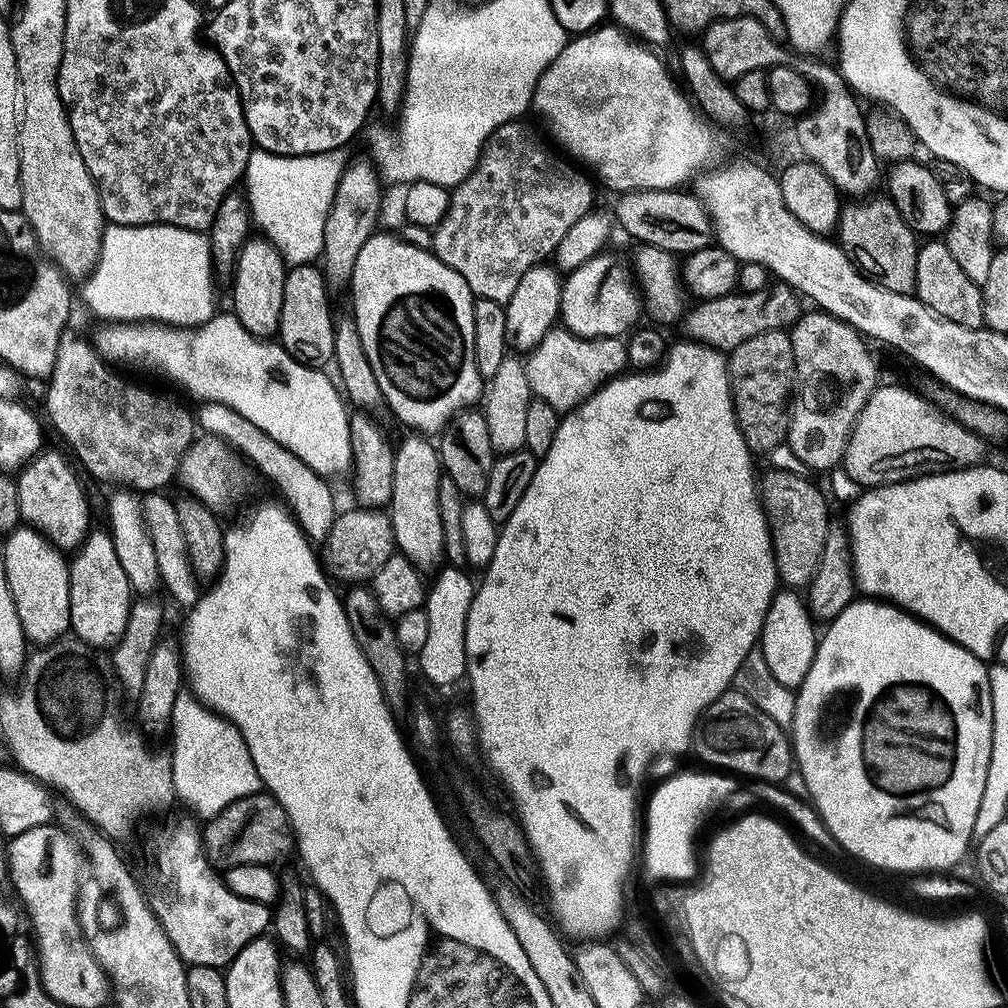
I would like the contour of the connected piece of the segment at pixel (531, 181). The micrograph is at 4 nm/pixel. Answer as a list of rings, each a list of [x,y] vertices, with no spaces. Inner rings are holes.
[[[524,123],[504,124],[494,130],[492,139],[480,153],[476,169],[451,189],[446,214],[432,232],[431,251],[443,264],[450,266],[450,270],[466,278],[466,286],[470,286],[473,297],[503,305],[507,304],[510,294],[514,294],[522,274],[534,265],[547,261],[555,253],[558,242],[566,238],[566,230],[570,230],[578,218],[594,208],[593,181],[588,181],[583,176],[585,173],[563,155],[555,156],[540,141],[539,134]]]

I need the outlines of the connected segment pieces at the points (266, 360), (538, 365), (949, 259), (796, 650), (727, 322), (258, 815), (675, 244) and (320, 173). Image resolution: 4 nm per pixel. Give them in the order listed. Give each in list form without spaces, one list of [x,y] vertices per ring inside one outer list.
[[[225,310],[224,313],[222,312],[214,314],[205,324],[201,324],[198,328],[177,328],[155,322],[108,322],[100,326],[100,329],[96,332],[96,337],[91,337],[90,343],[95,348],[96,353],[113,366],[129,364],[132,368],[149,368],[152,372],[161,372],[166,379],[181,384],[190,395],[197,396],[197,401],[230,406],[230,410],[242,414],[242,418],[250,418],[250,422],[254,422],[254,426],[258,426],[258,430],[266,430],[266,434],[270,434],[270,438],[274,438],[274,442],[282,445],[289,457],[297,456],[312,471],[309,473],[315,474],[317,477],[331,478],[330,476],[340,476],[344,471],[349,471],[352,468],[352,447],[350,446],[350,426],[348,425],[350,408],[342,395],[341,389],[334,383],[333,377],[331,375],[328,377],[327,371],[311,368],[309,364],[298,362],[285,350],[283,344],[273,342],[268,338],[257,338],[254,334],[250,334],[244,329],[242,322],[238,322],[238,318],[231,311]]]
[[[553,326],[537,348],[527,353],[524,369],[535,399],[550,402],[556,411],[567,414],[580,407],[596,389],[629,367],[628,345],[618,336],[586,338]]]
[[[932,238],[920,244],[918,250],[918,270],[916,271],[916,295],[934,314],[942,314],[942,318],[950,318],[950,322],[958,322],[961,326],[971,328],[985,327],[984,293],[981,285],[970,282],[966,278],[966,270],[958,266],[954,254],[939,239]]]
[[[780,590],[770,602],[770,610],[766,610],[764,625],[758,641],[759,650],[766,660],[774,677],[786,688],[799,688],[800,683],[810,674],[810,662],[814,662],[818,643],[818,628],[812,613],[808,611],[805,597],[796,590]]]
[[[783,282],[773,283],[762,290],[753,292],[737,291],[731,296],[701,300],[693,303],[682,317],[683,334],[689,341],[707,344],[718,352],[731,354],[735,348],[742,346],[754,334],[766,334],[777,330],[791,329],[796,319],[802,314],[801,297],[796,289]]]
[[[259,790],[230,802],[219,815],[209,819],[203,827],[202,839],[208,860],[220,870],[248,863],[278,865],[288,855],[293,855],[296,838],[286,810],[266,790]]]
[[[664,189],[662,191],[632,191],[623,193],[612,209],[617,225],[637,243],[658,246],[667,252],[689,255],[711,245],[714,229],[704,204],[688,191]]]
[[[261,148],[250,154],[242,192],[247,197],[251,223],[264,231],[263,239],[279,250],[285,265],[311,264],[323,253],[326,218],[346,167],[344,154],[337,150],[313,156],[279,156]]]

